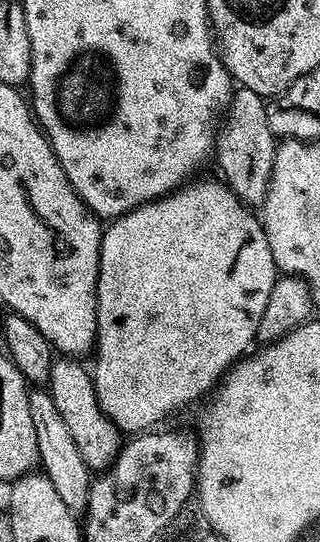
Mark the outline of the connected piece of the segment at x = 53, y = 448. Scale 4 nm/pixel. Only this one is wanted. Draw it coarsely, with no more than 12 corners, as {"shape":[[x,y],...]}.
{"shape":[[49,390],[28,397],[41,474],[85,512],[92,472]]}

